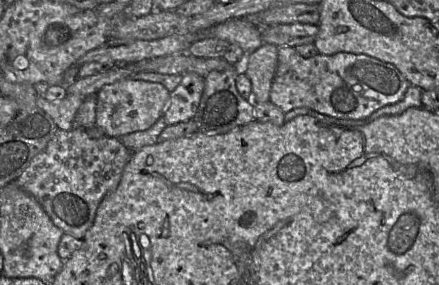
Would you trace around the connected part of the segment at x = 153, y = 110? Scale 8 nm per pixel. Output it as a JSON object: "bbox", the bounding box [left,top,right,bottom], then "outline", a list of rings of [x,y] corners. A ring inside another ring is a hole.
{"bbox":[96,78,170,137],"outline":[[[123,78],[103,86],[96,93],[96,127],[109,137],[121,137],[150,128],[169,102],[170,92],[161,83]]]}

